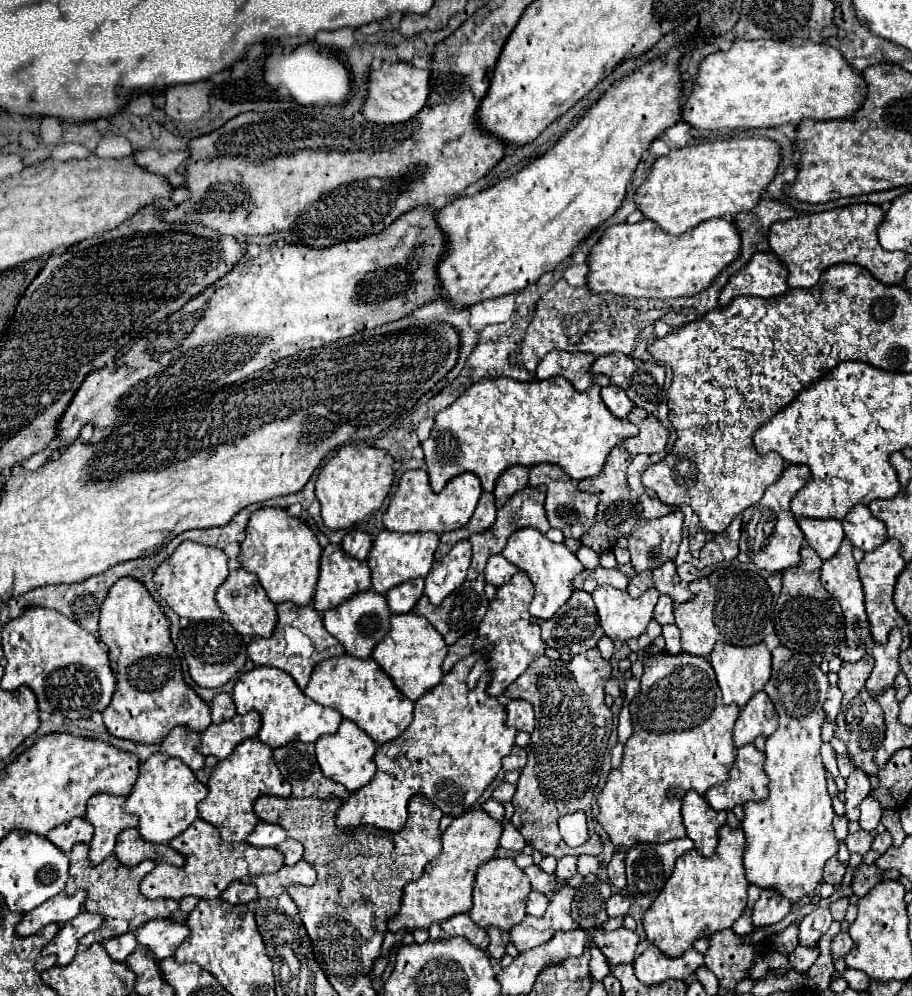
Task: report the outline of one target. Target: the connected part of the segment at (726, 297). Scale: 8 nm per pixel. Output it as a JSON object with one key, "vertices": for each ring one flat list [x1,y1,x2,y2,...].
{"vertices":[[758,252,752,256,750,264,744,266,744,270,736,272,736,276,730,276,728,284,720,290,718,304,726,306,736,296,760,296,760,298,772,298,786,292,788,272,784,266,780,266,780,260,772,252]]}

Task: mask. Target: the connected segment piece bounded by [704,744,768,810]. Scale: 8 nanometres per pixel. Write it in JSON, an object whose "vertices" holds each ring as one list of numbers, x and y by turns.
{"vertices":[[746,744,738,750,730,778,710,788,704,798,714,810,732,810,736,804,762,802,768,796,768,776,764,772,764,752,758,752,754,744]]}

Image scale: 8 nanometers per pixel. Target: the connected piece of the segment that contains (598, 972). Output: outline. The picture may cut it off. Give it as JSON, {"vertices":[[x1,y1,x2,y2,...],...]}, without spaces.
{"vertices":[[592,944,592,960,590,960,590,974,594,980,604,980,610,974,610,966,606,962,606,958,598,952,596,944]]}

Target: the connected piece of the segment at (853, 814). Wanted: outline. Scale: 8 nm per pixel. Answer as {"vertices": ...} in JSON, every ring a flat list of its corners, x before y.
{"vertices":[[854,770,850,776,848,776,848,788,846,788,846,816,848,820,858,820,860,816,860,802,870,796,872,792,872,786,870,786,870,780,868,776,862,772,862,770]]}

